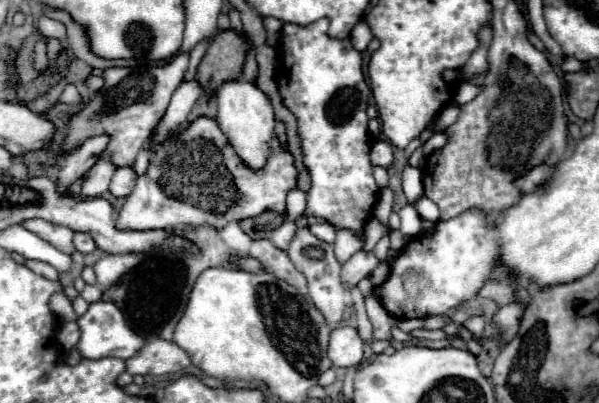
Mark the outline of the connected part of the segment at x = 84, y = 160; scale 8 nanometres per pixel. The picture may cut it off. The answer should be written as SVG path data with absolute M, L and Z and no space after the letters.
M102 133L98 137L90 137L82 143L80 149L76 149L74 153L70 153L66 157L62 171L60 171L60 185L58 185L60 193L66 193L68 187L76 179L82 179L92 169L92 165L98 161L98 155L106 149L108 141L110 141L110 135L106 135L106 133Z

